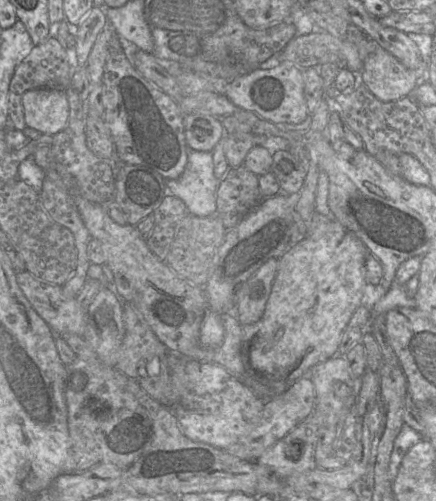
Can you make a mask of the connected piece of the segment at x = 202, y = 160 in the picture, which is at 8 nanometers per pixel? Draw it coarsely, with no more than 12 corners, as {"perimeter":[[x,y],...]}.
{"perimeter":[[189,148],[187,166],[166,180],[167,196],[191,214],[216,213],[213,152]]}

